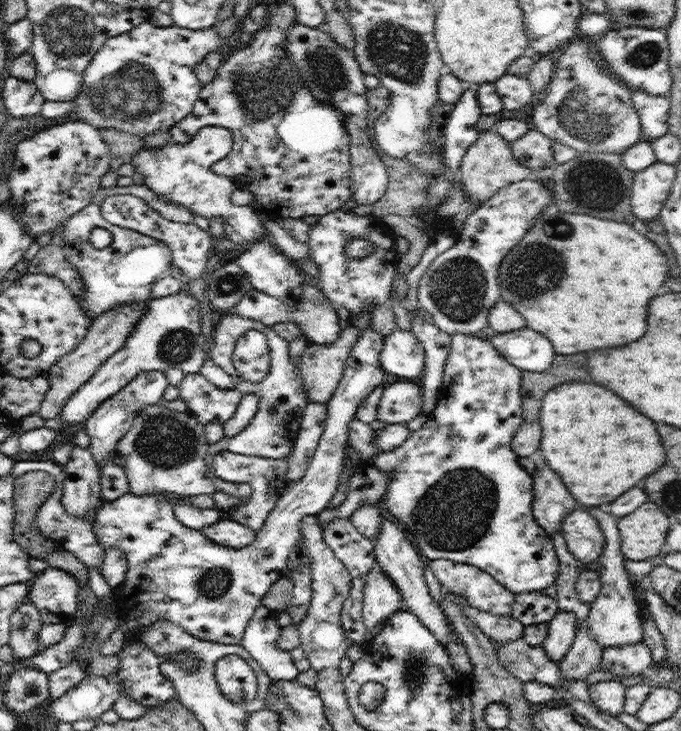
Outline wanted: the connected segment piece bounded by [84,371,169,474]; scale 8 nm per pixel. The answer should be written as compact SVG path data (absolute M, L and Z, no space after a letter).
M164 371L142 372L128 385L125 385L120 392L109 396L87 419L84 430L90 437L88 449L91 451L94 460L96 460L97 466L100 466L100 474L102 466L106 464L106 460L110 458L110 454L115 452L118 441L122 439L128 430L130 430L130 427L132 427L135 413L146 406L162 402L162 394L164 394L168 386L169 383Z

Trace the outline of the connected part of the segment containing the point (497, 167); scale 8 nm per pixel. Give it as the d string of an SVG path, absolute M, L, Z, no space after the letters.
M494 129L480 130L478 140L464 154L459 166L458 179L462 181L462 190L470 198L470 202L484 203L502 187L526 179L530 169L514 156L510 144Z

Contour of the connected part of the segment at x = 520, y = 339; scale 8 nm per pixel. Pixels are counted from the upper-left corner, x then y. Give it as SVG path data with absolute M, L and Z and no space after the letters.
M532 328L498 333L489 342L510 365L530 373L546 371L556 356L552 342Z

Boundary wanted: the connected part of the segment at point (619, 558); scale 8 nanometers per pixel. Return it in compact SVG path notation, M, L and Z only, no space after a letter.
M590 506L586 508L594 518L597 520L597 524L602 528L604 532L604 538L606 538L606 544L602 549L602 555L598 557L593 567L600 574L600 593L594 599L594 602L589 603L589 615L587 616L587 622L590 631L594 633L596 637L596 643L602 645L602 647L610 646L622 646L625 644L636 644L642 641L643 638L643 620L644 609L643 606L634 597L634 586L632 578L624 567L625 556L621 551L621 538L617 527L618 519L614 520L614 516L602 512L600 508L596 506Z

